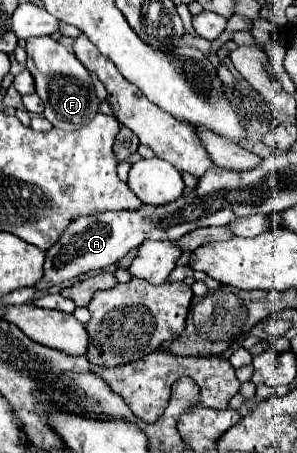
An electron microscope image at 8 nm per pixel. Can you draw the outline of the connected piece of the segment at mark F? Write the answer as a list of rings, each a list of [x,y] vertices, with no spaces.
[[[33,37],[27,41],[27,69],[35,77],[37,95],[45,103],[43,117],[63,131],[75,131],[87,125],[97,115],[99,99],[95,95],[93,83],[89,79],[87,69],[79,63],[79,59],[67,51],[61,43],[51,37]]]

